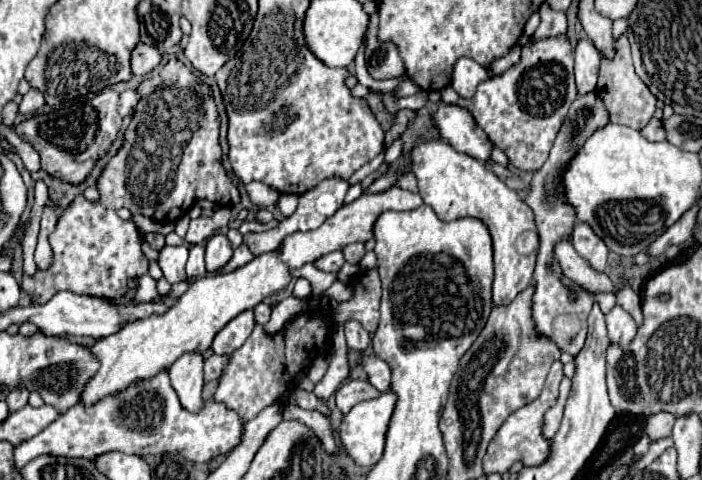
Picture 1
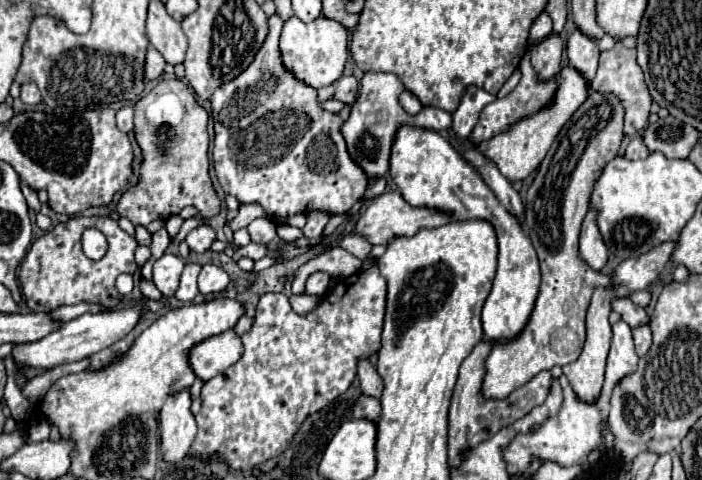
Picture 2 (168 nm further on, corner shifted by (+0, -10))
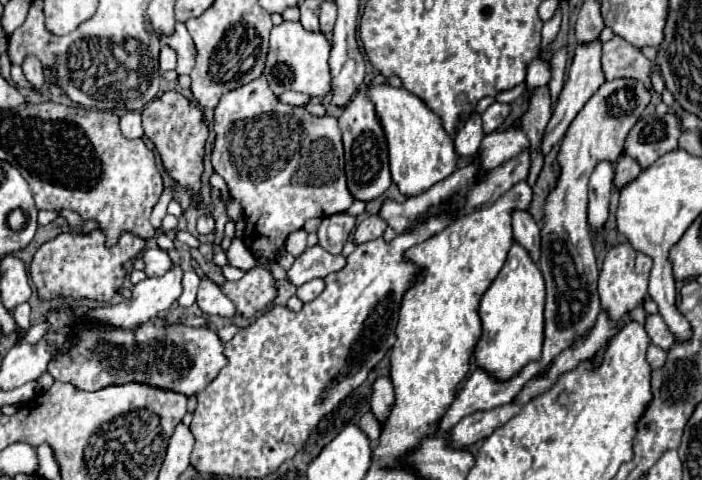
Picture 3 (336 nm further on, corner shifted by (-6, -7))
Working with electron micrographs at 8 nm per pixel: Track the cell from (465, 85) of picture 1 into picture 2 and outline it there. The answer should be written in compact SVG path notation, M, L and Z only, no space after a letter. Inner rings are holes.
M475 86L467 88L465 96L461 98L459 108L453 112L453 130L455 130L455 134L457 134L459 138L469 138L473 126L475 126L477 120L479 120L481 110L483 110L489 102L493 102L493 100L495 100L495 96L493 96L493 94L487 94L487 92L481 90L481 88L475 88Z

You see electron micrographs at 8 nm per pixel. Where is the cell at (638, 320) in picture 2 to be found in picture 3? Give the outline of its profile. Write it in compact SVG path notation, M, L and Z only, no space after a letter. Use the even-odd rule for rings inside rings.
M647 313L647 321L645 321L645 331L649 333L649 337L651 337L651 341L655 343L655 345L659 345L661 349L669 349L671 347L671 343L673 343L673 333L669 331L669 327L667 327L667 323L661 319L661 315L657 313L657 315L651 315L651 313Z

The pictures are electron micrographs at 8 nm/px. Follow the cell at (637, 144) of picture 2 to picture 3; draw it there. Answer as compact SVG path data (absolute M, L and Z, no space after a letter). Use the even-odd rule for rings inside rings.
M621 155L617 161L617 169L615 169L615 185L617 189L621 189L625 183L629 183L631 179L635 179L641 171L641 165L629 157L629 155Z

